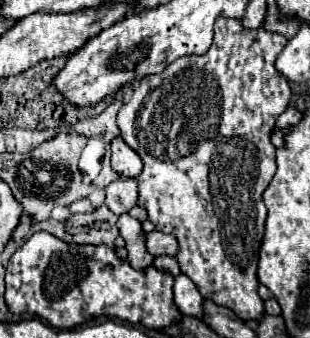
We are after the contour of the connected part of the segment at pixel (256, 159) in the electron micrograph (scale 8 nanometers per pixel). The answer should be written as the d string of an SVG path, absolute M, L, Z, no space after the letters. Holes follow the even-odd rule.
M218 17L214 43L204 55L180 57L162 73L146 75L118 111L120 135L144 163L144 171L138 177L138 205L146 209L156 229L176 237L180 271L196 283L202 297L232 309L242 321L256 319L264 313L256 277L266 221L262 193L276 173L276 147L270 135L278 115L288 107L292 97L286 77L274 65L286 43L288 39L284 35L264 29L244 29L238 19ZM218 155L232 159L232 169L216 163Z

